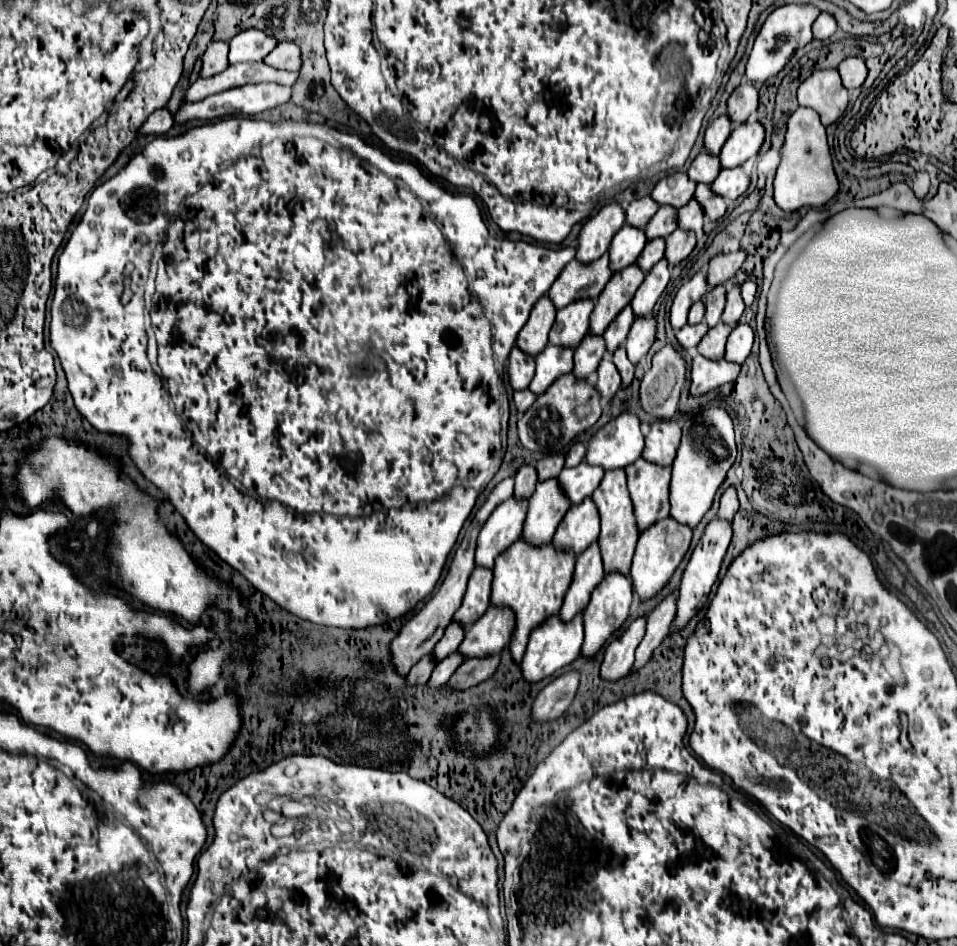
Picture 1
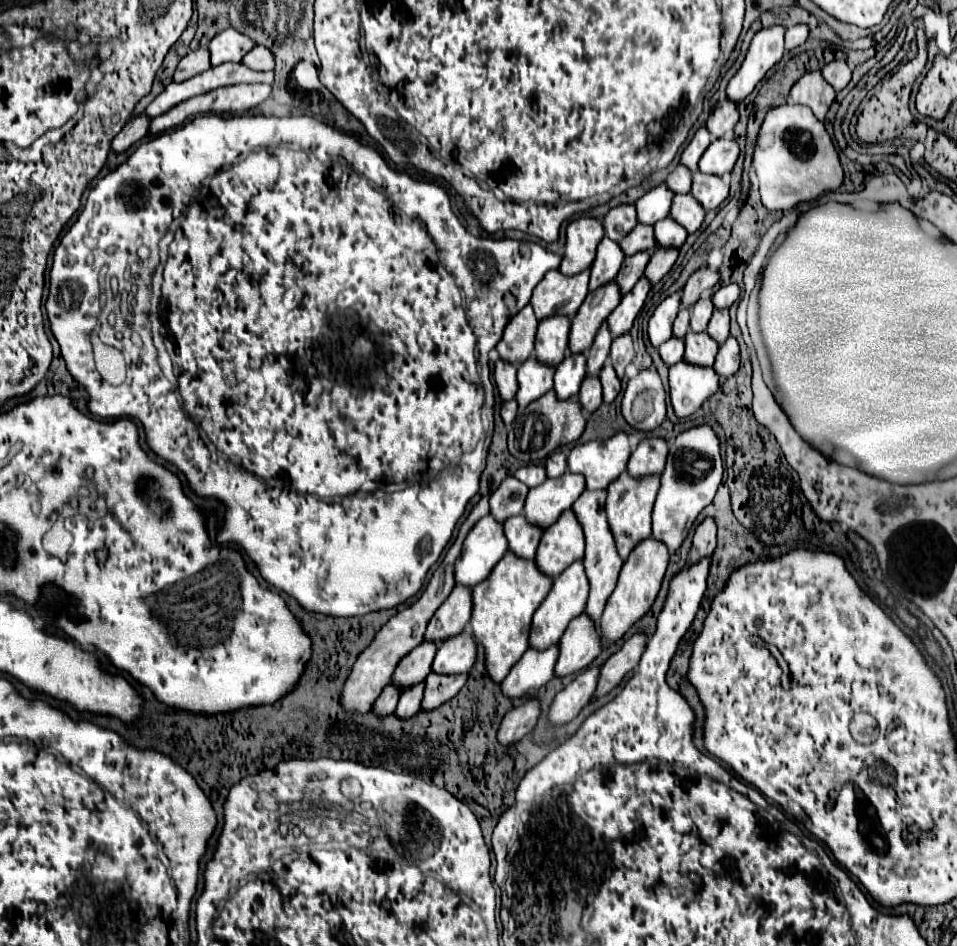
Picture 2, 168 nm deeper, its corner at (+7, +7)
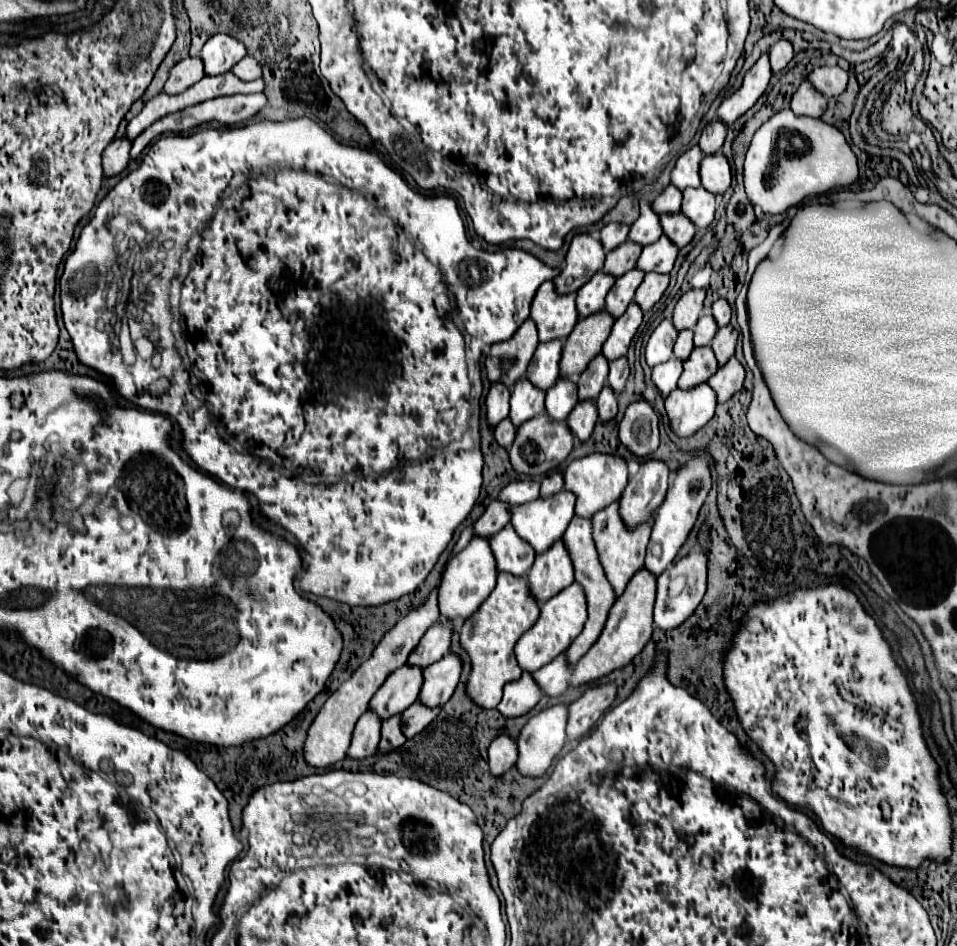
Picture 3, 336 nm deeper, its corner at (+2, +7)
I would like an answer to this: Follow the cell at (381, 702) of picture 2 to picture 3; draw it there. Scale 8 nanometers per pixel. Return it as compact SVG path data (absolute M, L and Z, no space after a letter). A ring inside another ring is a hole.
M371 711L363 713L363 717L359 717L359 721L355 725L353 739L347 749L347 757L361 761L365 757L375 755L379 737L381 737L381 721L375 719L375 713L371 713Z

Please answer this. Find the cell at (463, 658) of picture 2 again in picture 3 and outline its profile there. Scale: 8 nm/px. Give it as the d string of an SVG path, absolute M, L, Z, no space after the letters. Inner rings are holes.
M453 653L445 655L443 661L431 665L431 669L423 669L423 687L417 697L421 705L441 707L453 695L461 675L461 659Z

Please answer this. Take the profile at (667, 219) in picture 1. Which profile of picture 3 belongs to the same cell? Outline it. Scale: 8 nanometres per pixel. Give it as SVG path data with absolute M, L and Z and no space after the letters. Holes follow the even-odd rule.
M625 241L623 245L619 245L619 249L613 249L611 253L607 253L603 273L613 275L613 277L621 277L621 275L625 275L627 271L635 269L635 263L637 263L637 259L639 259L641 249L643 249L643 247L631 245L631 241Z

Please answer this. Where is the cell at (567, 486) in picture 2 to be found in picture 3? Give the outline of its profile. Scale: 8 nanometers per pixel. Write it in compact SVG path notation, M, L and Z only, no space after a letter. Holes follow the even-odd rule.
M561 491L555 497L547 497L547 501L535 499L513 509L511 525L515 533L533 547L535 555L541 555L563 537L573 519L573 509L575 497Z

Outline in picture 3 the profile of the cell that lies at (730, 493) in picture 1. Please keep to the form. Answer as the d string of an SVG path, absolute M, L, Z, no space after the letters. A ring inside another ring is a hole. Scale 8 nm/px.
M691 551L685 559L669 565L663 575L657 579L657 599L655 599L655 613L653 625L663 631L677 629L685 619L693 615L697 605L705 595L707 583L707 557L703 551Z

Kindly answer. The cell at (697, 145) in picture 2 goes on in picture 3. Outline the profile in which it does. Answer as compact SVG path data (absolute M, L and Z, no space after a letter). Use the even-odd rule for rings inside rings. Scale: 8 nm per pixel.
M691 147L689 151L685 151L677 163L675 163L675 169L671 171L671 183L677 187L677 189L687 189L687 187L701 187L701 181L699 181L699 163L701 163L703 155L699 153L699 147Z

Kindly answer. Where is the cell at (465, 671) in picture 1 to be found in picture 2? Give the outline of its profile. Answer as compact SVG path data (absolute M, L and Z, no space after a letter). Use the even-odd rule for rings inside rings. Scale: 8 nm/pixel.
M430 673L426 677L426 693L422 699L422 709L436 709L444 701L452 699L468 681L468 673L460 675L442 675Z

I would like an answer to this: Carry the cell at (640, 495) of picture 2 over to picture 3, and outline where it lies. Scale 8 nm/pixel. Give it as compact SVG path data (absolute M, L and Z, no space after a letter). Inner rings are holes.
M619 503L609 505L607 509L603 509L603 513L597 513L593 517L593 541L595 541L595 549L599 555L599 563L605 571L607 581L611 583L615 597L619 597L629 579L643 569L643 559L645 559L645 549L647 549L647 541L649 541L649 533L651 533L651 525L643 525L643 529L639 529L639 533L627 533L627 529L623 529L623 525L619 525L619 513L615 513Z

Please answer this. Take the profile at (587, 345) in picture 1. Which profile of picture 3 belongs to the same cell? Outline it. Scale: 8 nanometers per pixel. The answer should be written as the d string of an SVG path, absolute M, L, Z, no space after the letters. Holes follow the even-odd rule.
M559 379L545 393L545 413L551 421L565 421L571 409L577 405L575 401L575 383Z

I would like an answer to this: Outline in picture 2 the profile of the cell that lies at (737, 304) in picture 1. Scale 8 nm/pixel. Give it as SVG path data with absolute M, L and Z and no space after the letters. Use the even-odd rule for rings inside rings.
M728 307L726 309L714 309L714 315L708 323L708 329L706 333L716 339L718 343L724 343L726 337L730 335L730 313L728 313Z

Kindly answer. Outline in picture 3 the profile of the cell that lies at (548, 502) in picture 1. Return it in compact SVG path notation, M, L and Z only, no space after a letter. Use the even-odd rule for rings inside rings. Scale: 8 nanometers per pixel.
M505 525L495 537L489 539L497 573L511 573L515 577L525 577L535 561L535 553L515 537L515 529Z

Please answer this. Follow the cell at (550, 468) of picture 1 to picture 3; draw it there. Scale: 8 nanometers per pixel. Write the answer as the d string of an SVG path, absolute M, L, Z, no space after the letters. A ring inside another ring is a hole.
M525 479L525 481L513 481L509 485L505 485L499 495L497 501L507 503L511 509L523 503L529 503L533 499L539 497L539 481L535 479Z

